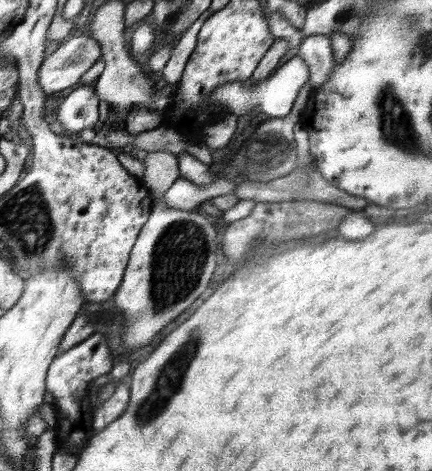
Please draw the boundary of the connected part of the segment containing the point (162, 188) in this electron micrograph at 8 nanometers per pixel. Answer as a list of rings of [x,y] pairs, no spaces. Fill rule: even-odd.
[[[170,151],[151,152],[144,164],[146,164],[146,169],[140,180],[151,193],[166,192],[180,176],[177,156],[170,154]]]

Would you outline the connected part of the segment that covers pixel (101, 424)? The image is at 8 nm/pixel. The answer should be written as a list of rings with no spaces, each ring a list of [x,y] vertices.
[[[127,380],[121,381],[116,386],[115,392],[104,400],[100,406],[93,411],[92,425],[94,426],[95,433],[102,432],[108,424],[111,424],[116,418],[126,410],[128,406],[130,393],[130,386]]]

